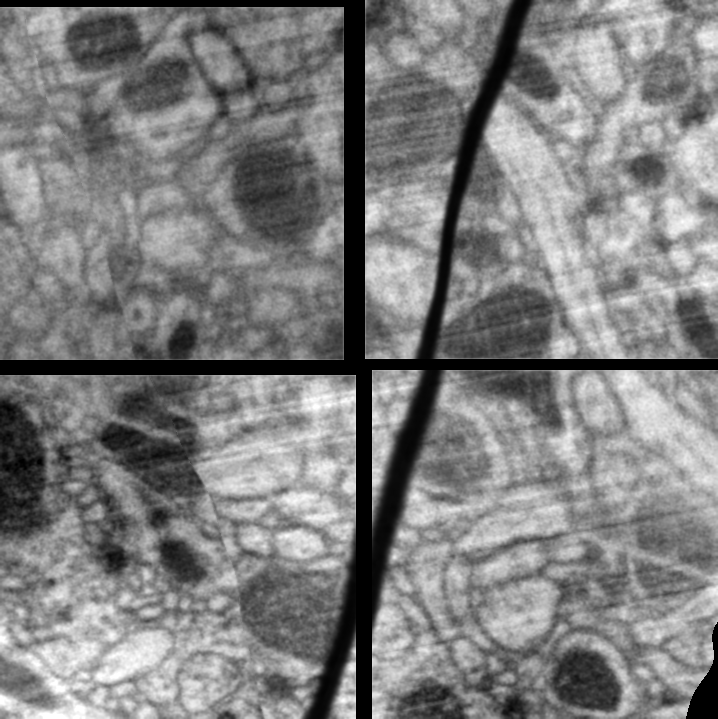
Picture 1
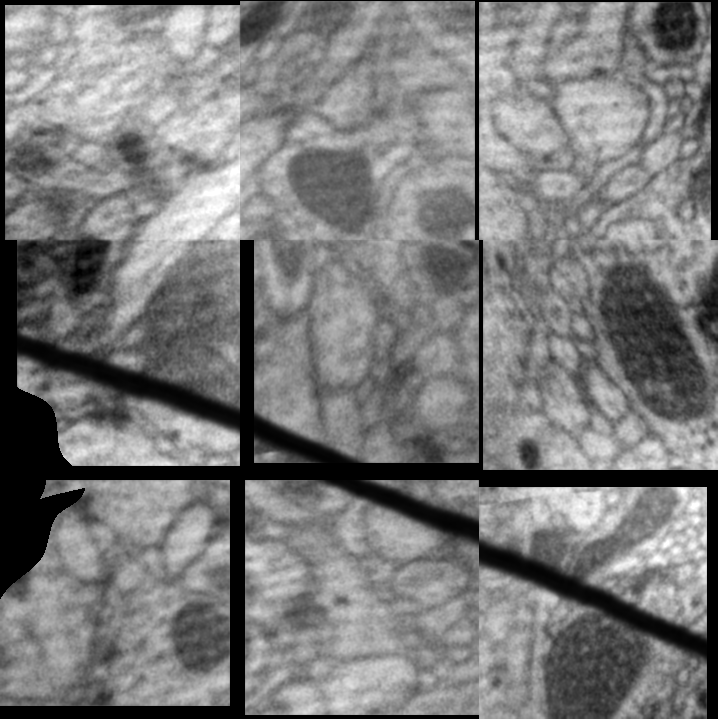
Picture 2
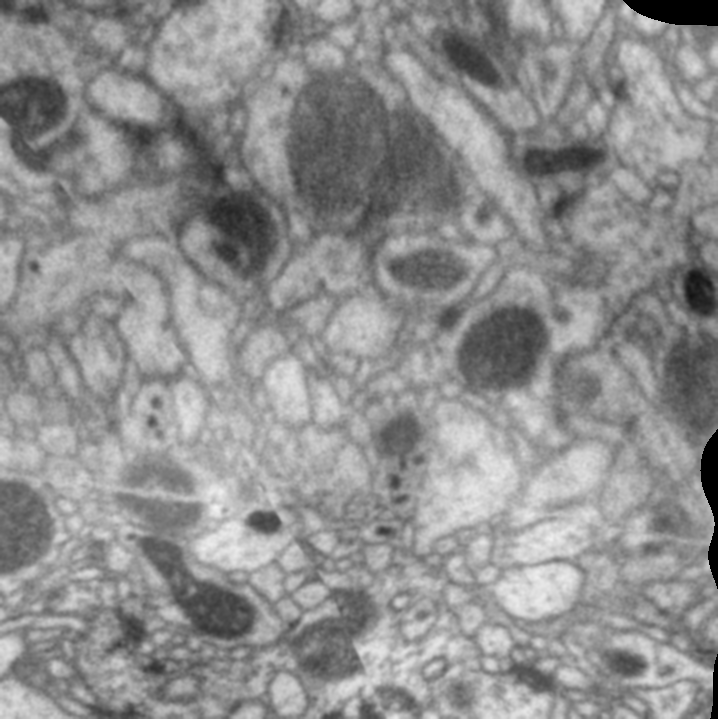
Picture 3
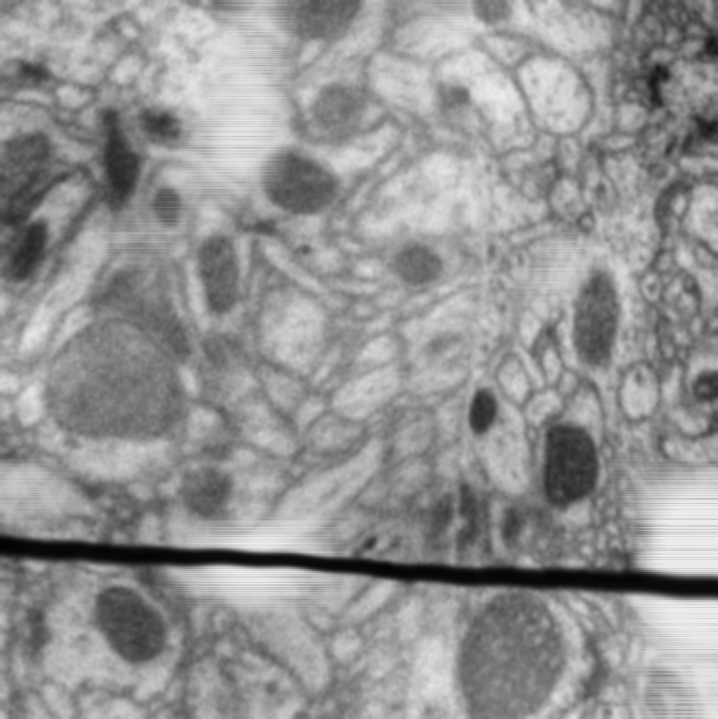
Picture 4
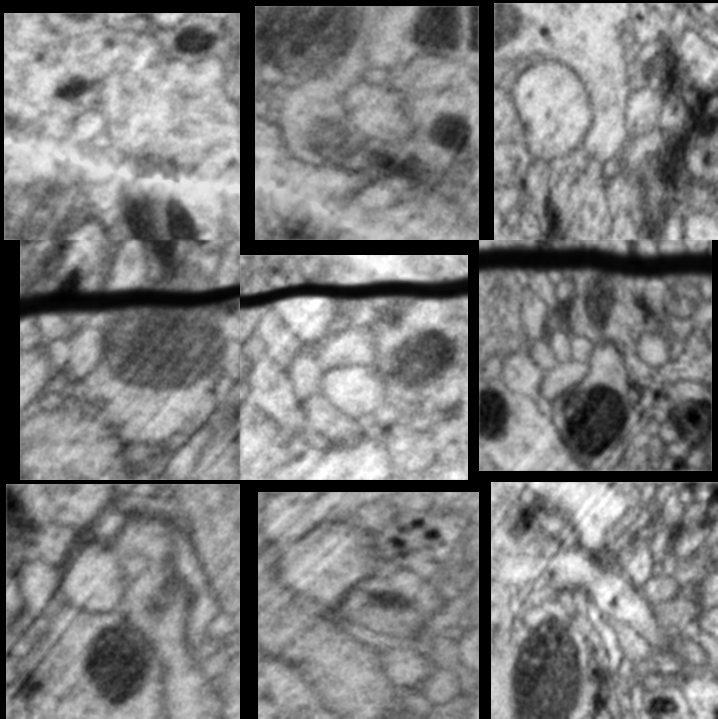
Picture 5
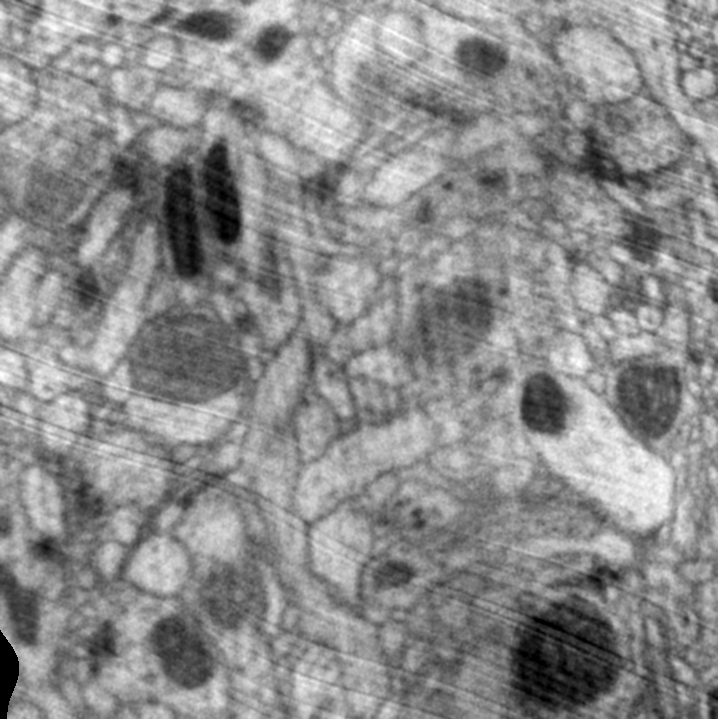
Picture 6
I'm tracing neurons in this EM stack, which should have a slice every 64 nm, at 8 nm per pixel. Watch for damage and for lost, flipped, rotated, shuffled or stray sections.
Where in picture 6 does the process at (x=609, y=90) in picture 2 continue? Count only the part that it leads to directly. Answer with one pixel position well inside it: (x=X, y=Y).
(x=605, y=69)

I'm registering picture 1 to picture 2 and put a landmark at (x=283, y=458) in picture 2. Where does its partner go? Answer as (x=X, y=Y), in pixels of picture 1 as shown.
(x=275, y=152)

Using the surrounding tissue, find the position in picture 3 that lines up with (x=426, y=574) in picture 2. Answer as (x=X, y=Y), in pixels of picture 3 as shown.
(x=106, y=346)

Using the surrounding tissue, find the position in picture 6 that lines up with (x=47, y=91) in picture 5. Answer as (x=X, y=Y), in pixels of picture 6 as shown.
(x=135, y=16)

